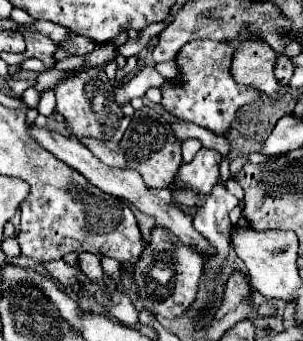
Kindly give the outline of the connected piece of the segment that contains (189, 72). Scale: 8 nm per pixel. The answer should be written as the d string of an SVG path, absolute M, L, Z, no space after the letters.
M247 27L237 35L237 39L233 41L193 41L187 43L175 57L177 63L177 77L179 81L171 81L167 79L165 85L161 85L161 105L165 107L165 111L169 111L171 115L191 121L195 125L207 127L217 135L227 137L231 131L231 123L235 121L235 113L253 101L261 101L261 91L249 85L241 85L233 79L231 75L231 61L235 51L239 49L241 43L251 41L251 39L259 39L259 35L251 33Z

